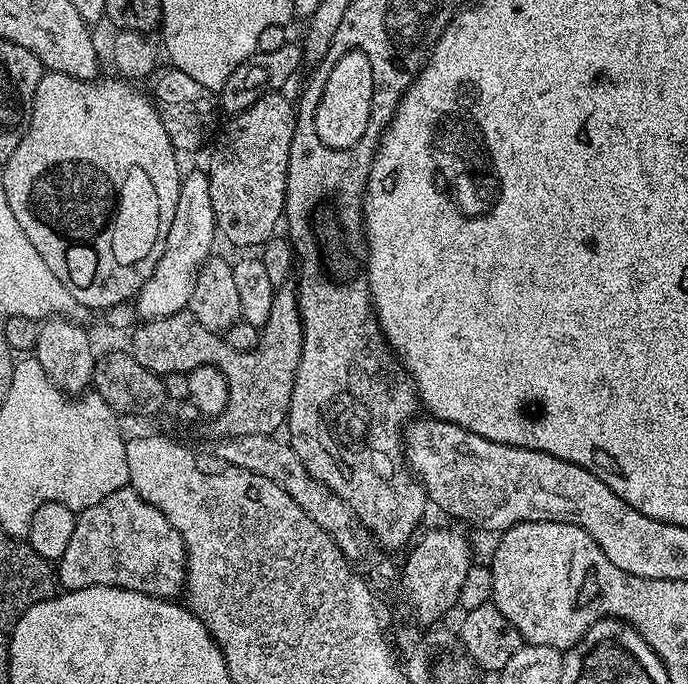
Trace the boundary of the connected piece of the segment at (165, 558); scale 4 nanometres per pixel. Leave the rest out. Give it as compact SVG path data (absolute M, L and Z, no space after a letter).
M125 486L77 515L74 538L58 562L58 580L68 590L106 586L176 598L186 584L184 543L160 510Z

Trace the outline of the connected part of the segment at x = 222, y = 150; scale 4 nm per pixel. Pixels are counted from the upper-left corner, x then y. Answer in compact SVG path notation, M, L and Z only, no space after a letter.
M283 91L266 94L258 98L254 106L250 106L239 116L231 117L227 121L228 133L225 134L224 141L213 150L212 161L206 165L212 205L219 220L219 231L225 232L229 242L237 244L240 248L252 248L255 244L255 248L263 246L277 235L285 219L284 204L287 202L288 171L294 153L292 143L296 140L298 125L293 101L291 99L288 101L284 95Z

